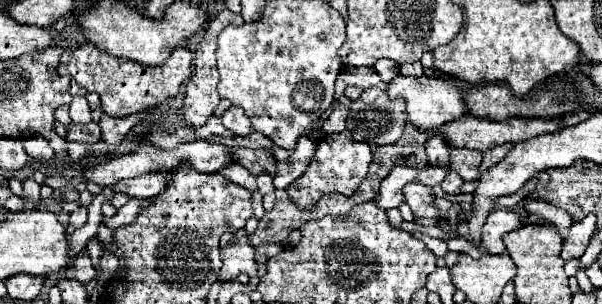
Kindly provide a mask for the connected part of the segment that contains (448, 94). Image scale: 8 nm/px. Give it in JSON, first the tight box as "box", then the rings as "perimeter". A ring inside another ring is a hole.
{"box":[387,75,469,131],"perimeter":[[[397,75],[389,83],[387,93],[393,97],[403,97],[407,101],[407,113],[409,113],[411,125],[421,127],[425,131],[437,129],[437,127],[469,113],[469,109],[465,105],[463,91],[445,77],[425,77],[425,75],[423,77],[403,77],[403,75]]]}

